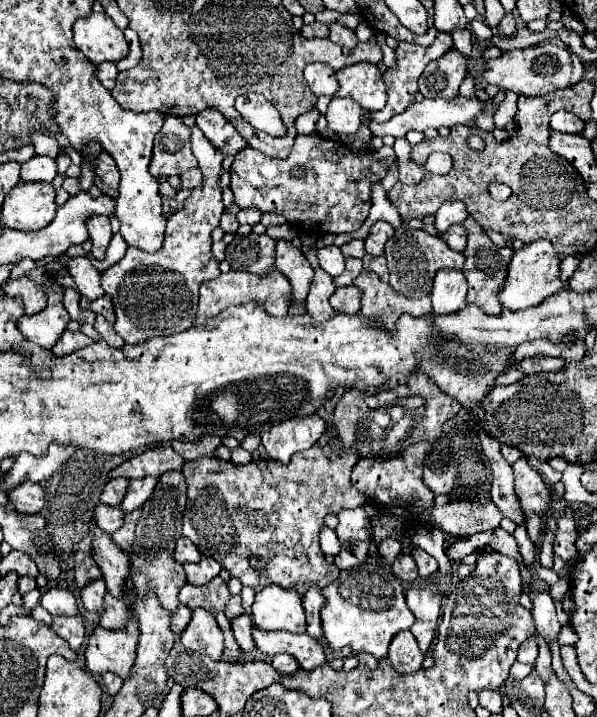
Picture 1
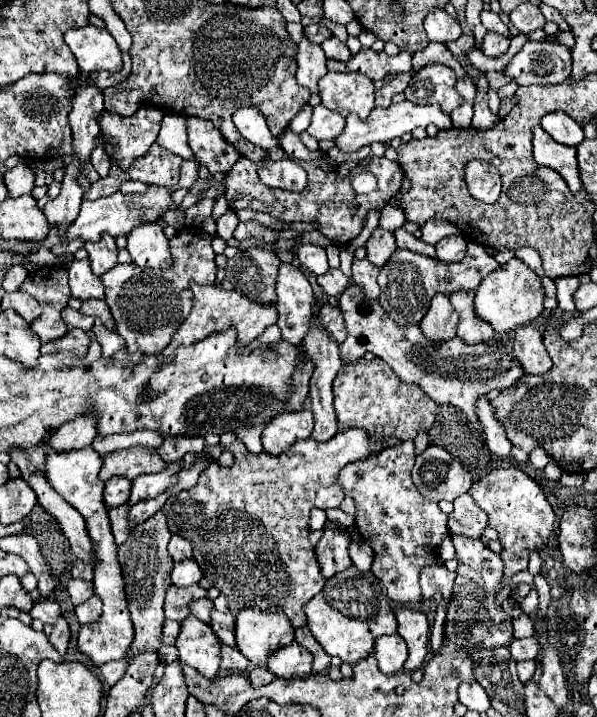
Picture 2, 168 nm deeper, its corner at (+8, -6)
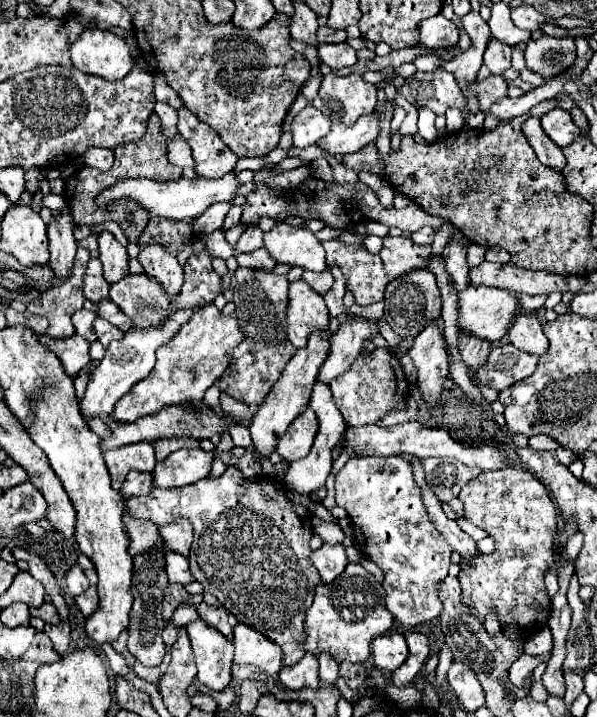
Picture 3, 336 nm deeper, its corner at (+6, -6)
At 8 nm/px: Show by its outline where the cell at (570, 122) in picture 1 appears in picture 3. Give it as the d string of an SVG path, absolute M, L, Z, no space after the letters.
M554 109L542 115L542 127L558 147L568 147L570 143L574 143L574 139L580 137L580 129L574 125L570 113L564 109Z

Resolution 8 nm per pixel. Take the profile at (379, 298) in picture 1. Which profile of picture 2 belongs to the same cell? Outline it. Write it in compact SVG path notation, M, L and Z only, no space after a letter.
M356 285L348 287L340 295L338 307L342 311L348 331L346 341L340 345L342 363L356 363L366 351L372 351L376 357L384 359L404 383L416 383L436 403L452 403L460 411L464 411L476 435L482 435L482 427L474 411L476 399L480 395L486 395L490 389L508 389L524 375L522 365L512 355L510 345L468 345L462 339L454 337L448 343L442 343L440 347L432 347L424 339L424 333L418 325L396 327L396 323L388 319L380 303L364 299L362 291Z

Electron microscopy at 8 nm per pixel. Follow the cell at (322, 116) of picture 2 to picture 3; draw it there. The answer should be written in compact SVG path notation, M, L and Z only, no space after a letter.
M306 105L292 123L292 137L294 137L294 147L308 147L318 143L324 135L330 133L332 119L322 115L314 105Z

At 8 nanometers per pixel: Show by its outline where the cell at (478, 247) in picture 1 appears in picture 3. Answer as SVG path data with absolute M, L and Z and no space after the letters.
M462 331L460 335L460 355L464 359L466 365L470 367L480 367L488 353L492 349L492 343L486 341L486 339L474 339L474 335L466 335L466 331Z

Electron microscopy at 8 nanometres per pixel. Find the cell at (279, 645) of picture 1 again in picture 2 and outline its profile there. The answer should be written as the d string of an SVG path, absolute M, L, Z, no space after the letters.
M290 643L282 647L268 659L268 671L282 679L304 679L312 675L312 653L300 647L298 643Z

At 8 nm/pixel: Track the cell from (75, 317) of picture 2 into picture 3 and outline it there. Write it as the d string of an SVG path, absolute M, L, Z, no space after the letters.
M78 309L74 315L72 315L72 323L74 323L74 329L78 335L86 337L88 341L96 341L96 333L92 329L92 321L96 319L96 313L92 311L86 311L86 309Z

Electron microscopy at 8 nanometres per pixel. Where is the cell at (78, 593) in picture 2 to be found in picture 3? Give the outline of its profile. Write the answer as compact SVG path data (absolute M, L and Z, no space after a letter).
M74 565L74 567L68 571L66 581L68 581L68 591L70 591L74 597L80 595L82 591L86 591L86 587L88 587L88 579L86 579L86 575L82 573L82 569L80 569L78 565Z

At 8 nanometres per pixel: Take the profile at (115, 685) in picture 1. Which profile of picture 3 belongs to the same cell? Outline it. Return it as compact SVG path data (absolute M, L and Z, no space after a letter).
M134 663L134 673L136 673L138 677L150 681L150 683L158 683L158 679L160 679L160 669L158 669L158 667L144 667L142 663L140 663L140 665Z

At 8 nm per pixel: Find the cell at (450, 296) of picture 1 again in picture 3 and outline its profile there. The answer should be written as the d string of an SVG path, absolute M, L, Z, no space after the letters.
M436 319L416 335L410 357L418 369L418 387L424 393L424 401L432 407L440 399L442 385L448 377L448 351Z

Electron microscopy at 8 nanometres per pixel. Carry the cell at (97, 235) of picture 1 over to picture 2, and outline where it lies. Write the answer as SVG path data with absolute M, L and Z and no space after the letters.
M102 235L100 241L96 241L96 243L88 241L84 247L90 255L94 275L104 275L108 269L118 265L118 247L116 247L114 237Z

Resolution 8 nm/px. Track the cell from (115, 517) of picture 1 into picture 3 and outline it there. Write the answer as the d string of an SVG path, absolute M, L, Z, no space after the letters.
M124 511L122 519L124 519L126 533L130 537L130 547L128 547L130 555L138 555L162 541L162 537L158 535L158 527L154 523L144 521L144 519L134 519L130 517L128 511Z

